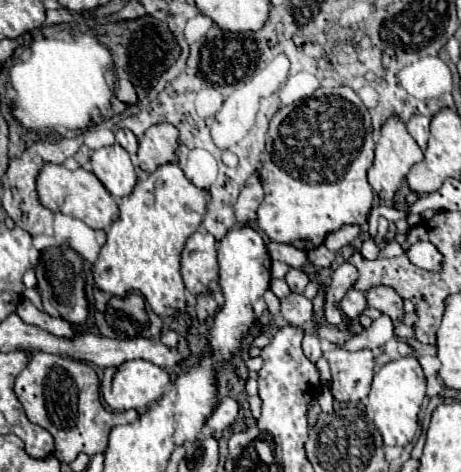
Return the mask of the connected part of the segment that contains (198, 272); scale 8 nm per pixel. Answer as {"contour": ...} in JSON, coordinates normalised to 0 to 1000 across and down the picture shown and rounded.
{"contour":[[[425,492],[408,504],[395,534],[395,589],[403,614],[421,627],[451,619],[464,623],[473,606],[469,508],[451,492]]]}

